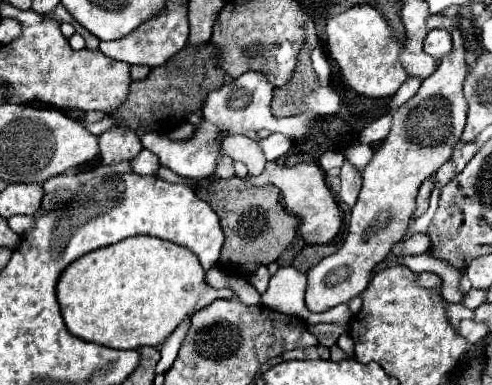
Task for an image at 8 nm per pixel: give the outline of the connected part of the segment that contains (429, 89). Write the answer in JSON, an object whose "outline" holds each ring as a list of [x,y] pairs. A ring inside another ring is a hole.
{"outline":[[[452,29],[450,35],[454,43],[452,53],[444,57],[438,69],[422,81],[422,87],[412,99],[392,111],[390,135],[382,141],[370,163],[362,169],[362,191],[352,209],[344,245],[340,251],[322,259],[308,271],[306,307],[312,313],[322,313],[346,303],[368,287],[374,267],[382,263],[392,247],[404,237],[408,221],[416,209],[416,193],[422,181],[436,173],[438,167],[452,157],[454,145],[460,141],[468,111],[462,95],[462,83],[468,65],[464,61],[464,41],[460,31]],[[342,269],[346,269],[346,273],[340,273]]]}

